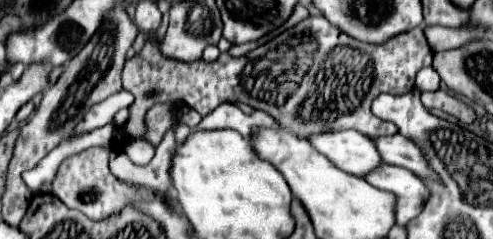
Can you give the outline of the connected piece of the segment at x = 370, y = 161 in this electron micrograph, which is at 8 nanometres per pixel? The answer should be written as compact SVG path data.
M346 129L346 131L318 133L310 135L308 141L322 155L326 155L338 169L346 173L362 177L380 165L380 155L376 151L376 145L358 131Z

